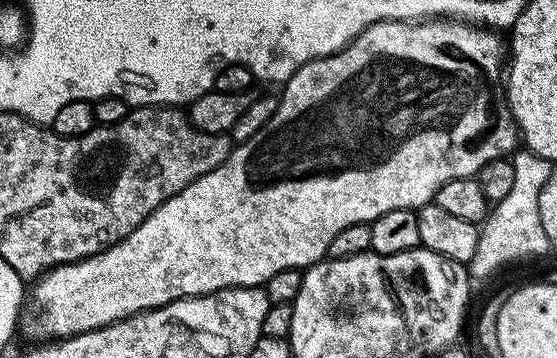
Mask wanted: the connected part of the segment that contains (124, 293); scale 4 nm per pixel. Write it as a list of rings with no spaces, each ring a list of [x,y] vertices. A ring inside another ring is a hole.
[[[437,17],[427,21],[381,21],[370,25],[365,29],[357,39],[352,39],[340,51],[336,51],[333,55],[327,55],[321,59],[311,59],[306,65],[302,65],[292,76],[288,78],[287,83],[283,84],[282,90],[279,92],[276,108],[270,117],[270,121],[266,121],[266,125],[262,125],[262,129],[258,129],[258,133],[254,133],[254,137],[250,137],[244,143],[237,143],[233,146],[231,153],[226,157],[226,161],[218,169],[214,169],[210,173],[206,173],[201,179],[195,179],[190,185],[186,185],[186,189],[182,189],[174,197],[170,197],[165,203],[154,212],[148,215],[142,221],[142,225],[138,225],[138,229],[134,229],[134,233],[130,233],[122,241],[118,241],[114,246],[107,247],[105,251],[100,251],[97,255],[92,255],[88,259],[80,259],[77,263],[67,263],[61,267],[54,267],[51,271],[44,272],[39,279],[35,280],[30,287],[30,298],[26,303],[26,310],[22,315],[22,335],[28,339],[36,339],[32,341],[52,341],[57,339],[69,339],[72,335],[81,335],[87,331],[96,331],[99,327],[109,327],[112,323],[117,323],[123,319],[127,319],[129,315],[141,315],[144,311],[152,311],[155,307],[165,307],[167,303],[173,303],[179,299],[185,299],[187,295],[209,295],[215,291],[225,291],[227,287],[259,287],[267,283],[270,277],[274,277],[274,273],[282,273],[282,269],[307,269],[314,263],[319,263],[325,258],[330,249],[330,241],[334,241],[334,237],[338,237],[338,233],[342,233],[342,229],[346,229],[346,225],[354,225],[355,223],[371,224],[372,220],[382,217],[382,213],[390,213],[390,209],[406,209],[407,211],[419,209],[425,203],[431,203],[435,200],[438,189],[442,189],[442,185],[446,185],[446,181],[454,181],[455,179],[470,179],[479,176],[482,170],[490,161],[495,159],[503,159],[511,156],[518,147],[518,128],[515,119],[511,114],[503,113],[504,115],[492,115],[492,111],[487,107],[488,99],[484,96],[484,83],[488,83],[496,74],[501,74],[502,68],[506,63],[506,43],[499,39],[495,30],[489,29],[483,25],[473,25],[463,21],[457,21],[447,17]]]

